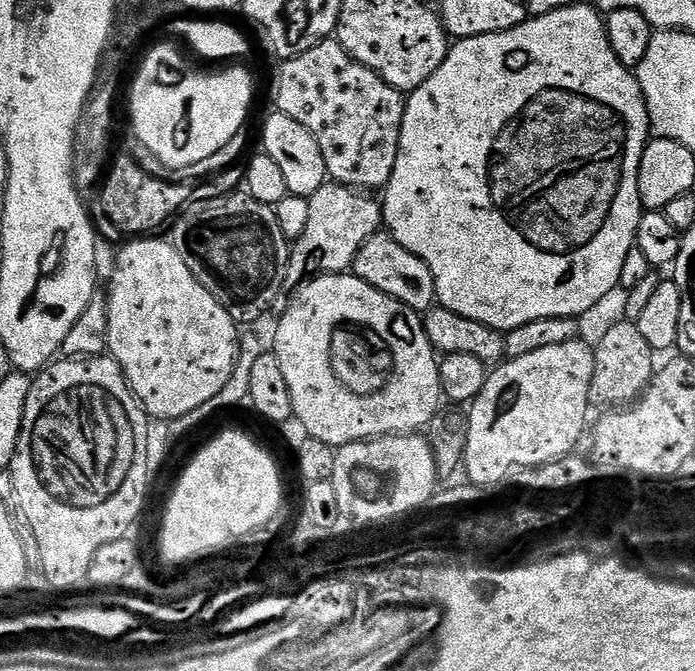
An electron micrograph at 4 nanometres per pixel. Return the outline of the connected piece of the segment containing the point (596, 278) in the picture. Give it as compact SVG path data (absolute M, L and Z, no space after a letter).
M577 2L545 16L531 17L514 30L456 40L449 47L442 66L407 97L394 174L382 192L383 227L388 235L406 246L410 254L422 258L422 262L430 266L439 307L454 310L454 314L462 314L462 318L482 322L505 334L518 326L526 326L526 322L538 322L538 318L580 318L599 300L617 291L622 262L626 262L626 254L630 254L636 243L642 215L638 166L650 139L648 107L635 71L618 62L618 54L614 54L610 46L605 17L588 4Z

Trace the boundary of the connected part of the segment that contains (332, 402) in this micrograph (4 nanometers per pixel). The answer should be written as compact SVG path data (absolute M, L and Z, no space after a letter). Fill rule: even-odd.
M354 274L315 277L307 281L295 293L295 296L289 303L287 312L279 317L280 325L276 328L274 353L281 364L282 375L286 378L290 398L293 400L292 415L296 420L300 419L301 426L308 431L305 433L313 440L326 442L331 448L338 449L343 444L353 444L359 440L375 440L377 436L416 434L427 429L430 421L436 417L442 407L442 393L440 390L440 360L426 334L421 313L407 308L402 302L398 302L386 294L382 294L382 290L374 290L374 286L370 286L365 280L358 279Z

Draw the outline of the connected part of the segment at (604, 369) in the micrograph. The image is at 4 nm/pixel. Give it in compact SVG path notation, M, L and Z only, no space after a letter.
M621 319L621 324L612 324L600 341L595 341L594 378L591 399L604 406L628 406L647 388L654 375L654 353L650 342L642 338L642 330L631 320Z

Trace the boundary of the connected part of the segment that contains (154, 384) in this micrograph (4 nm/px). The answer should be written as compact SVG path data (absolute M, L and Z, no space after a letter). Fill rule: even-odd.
M156 238L133 239L116 256L106 289L110 318L108 352L122 366L132 392L149 417L171 422L208 404L230 382L238 362L242 332L222 302L190 274L190 266L182 262L176 247L167 239L152 239Z

